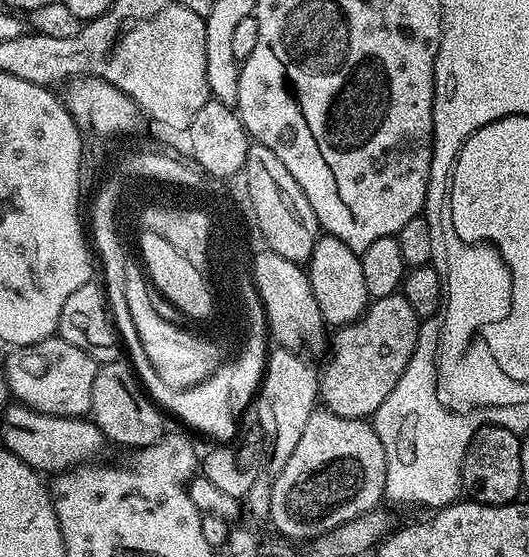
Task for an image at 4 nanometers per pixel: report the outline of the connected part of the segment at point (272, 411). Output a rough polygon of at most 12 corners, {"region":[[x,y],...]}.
{"region":[[294,349],[268,352],[253,401],[269,448],[245,509],[266,518],[271,484],[319,401],[319,374]]}

